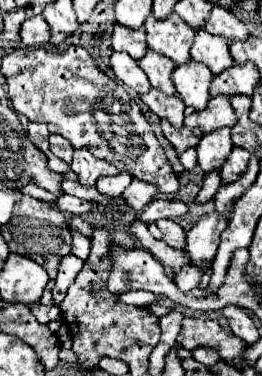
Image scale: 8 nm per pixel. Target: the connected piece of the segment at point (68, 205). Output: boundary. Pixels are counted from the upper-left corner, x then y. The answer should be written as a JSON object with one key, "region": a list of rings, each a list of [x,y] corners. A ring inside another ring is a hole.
{"region":[[[62,194],[58,200],[56,200],[56,204],[58,204],[58,208],[62,210],[62,212],[70,212],[70,214],[88,214],[92,208],[94,208],[94,204],[92,202],[88,202],[88,200],[80,200],[80,198],[76,198],[76,196],[70,196],[70,194]]]}

